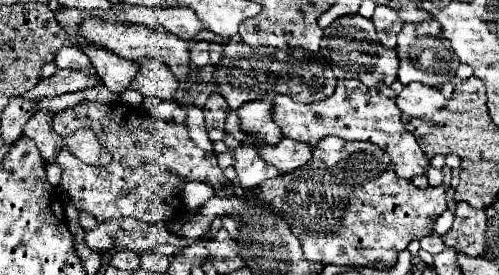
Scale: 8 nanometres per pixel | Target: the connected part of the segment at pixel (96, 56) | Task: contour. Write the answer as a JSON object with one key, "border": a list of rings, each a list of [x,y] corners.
{"border":[[[84,47],[82,51],[94,63],[102,83],[116,95],[124,93],[130,87],[132,77],[138,73],[138,63],[130,63],[120,55],[110,55],[110,51],[98,51],[98,47]]]}

